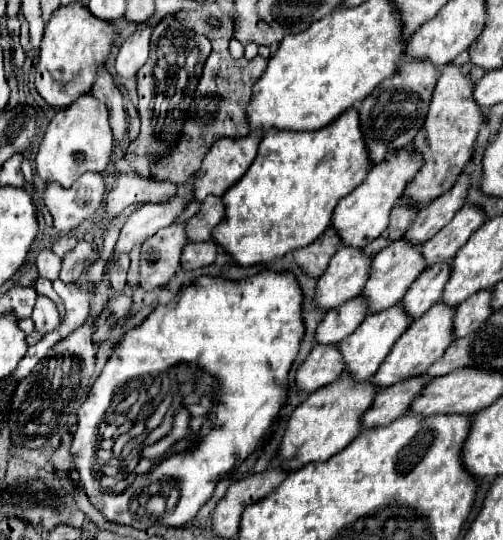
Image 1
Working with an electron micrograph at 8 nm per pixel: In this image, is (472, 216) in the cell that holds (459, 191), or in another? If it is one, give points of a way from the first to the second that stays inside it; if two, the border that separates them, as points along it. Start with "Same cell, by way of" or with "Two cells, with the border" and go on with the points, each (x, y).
Two cells, with the border (420, 247), (441, 231), (464, 204)

